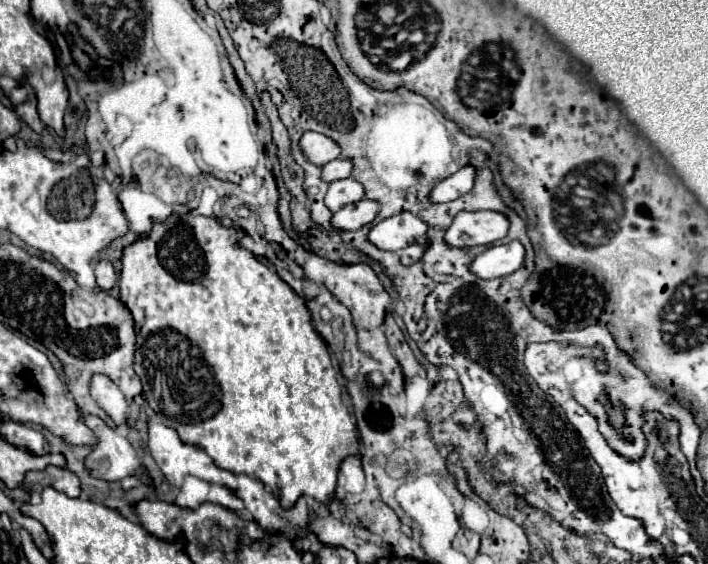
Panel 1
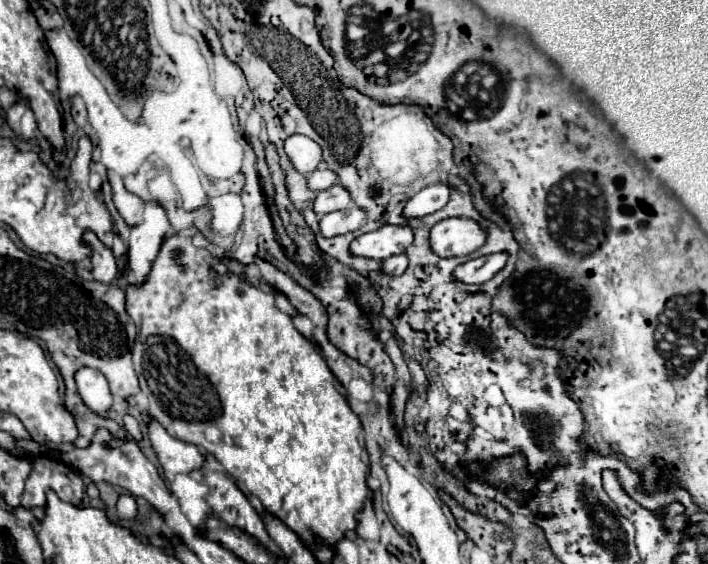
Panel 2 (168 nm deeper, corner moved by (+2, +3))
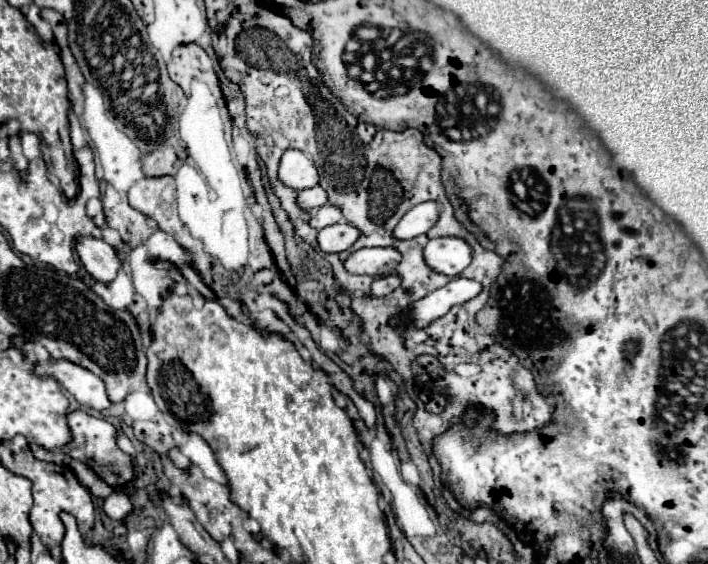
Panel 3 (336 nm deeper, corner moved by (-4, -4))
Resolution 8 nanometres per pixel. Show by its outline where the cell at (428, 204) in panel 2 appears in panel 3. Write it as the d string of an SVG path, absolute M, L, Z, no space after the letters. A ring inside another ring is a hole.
M433 201L419 203L411 211L407 211L405 217L397 223L397 227L393 229L393 237L405 241L405 239L423 235L437 223L437 217L439 217L437 203L433 203Z

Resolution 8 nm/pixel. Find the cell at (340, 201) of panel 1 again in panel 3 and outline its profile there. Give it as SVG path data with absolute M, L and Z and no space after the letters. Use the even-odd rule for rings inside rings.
M323 205L323 207L319 207L319 209L315 209L315 211L311 213L309 225L319 231L319 229L323 229L323 227L329 227L329 225L339 223L341 219L343 219L341 209L333 207L333 205Z

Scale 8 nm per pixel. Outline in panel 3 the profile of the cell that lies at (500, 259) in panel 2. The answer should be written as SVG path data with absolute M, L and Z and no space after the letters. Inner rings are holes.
M455 277L445 287L429 293L419 301L413 301L405 311L397 313L389 321L389 325L399 327L401 323L407 323L407 327L415 327L415 329L429 327L429 323L433 323L441 315L447 315L451 307L473 299L479 291L481 291L481 283L473 279Z

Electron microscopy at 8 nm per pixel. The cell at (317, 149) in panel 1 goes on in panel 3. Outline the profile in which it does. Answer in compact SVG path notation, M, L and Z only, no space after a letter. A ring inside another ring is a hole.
M289 149L283 153L277 175L279 175L281 183L285 183L287 187L291 187L295 191L309 189L319 183L319 173L317 173L313 161L305 153L295 151L295 149Z

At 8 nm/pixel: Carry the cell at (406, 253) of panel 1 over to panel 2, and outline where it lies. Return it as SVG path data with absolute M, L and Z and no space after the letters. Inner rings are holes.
M401 252L399 256L391 256L383 262L383 272L391 274L391 276L401 276L407 268L407 254Z

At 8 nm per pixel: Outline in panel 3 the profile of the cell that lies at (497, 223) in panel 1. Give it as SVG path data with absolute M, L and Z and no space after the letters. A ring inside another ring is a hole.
M457 237L431 239L423 249L423 257L433 271L457 277L471 263L471 247Z

